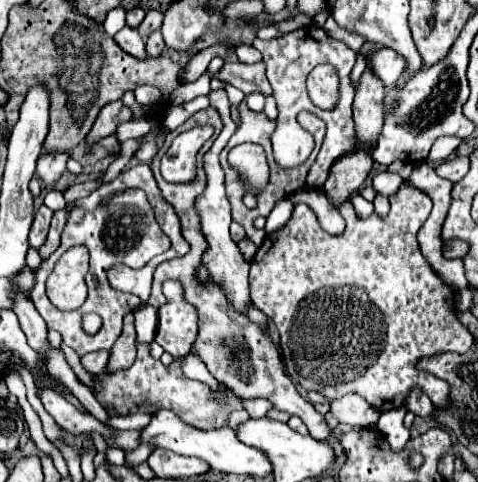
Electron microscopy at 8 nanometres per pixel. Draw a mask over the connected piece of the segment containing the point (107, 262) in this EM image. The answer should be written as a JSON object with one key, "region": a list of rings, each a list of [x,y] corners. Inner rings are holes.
{"region":[[[133,188],[133,190],[129,190],[129,200],[109,200],[93,212],[73,210],[69,214],[65,230],[61,234],[61,246],[37,270],[37,282],[31,292],[33,304],[35,304],[37,312],[43,316],[43,320],[47,322],[47,328],[57,330],[63,336],[63,342],[67,346],[71,346],[79,356],[85,356],[87,352],[95,352],[95,350],[111,350],[111,346],[121,336],[123,316],[127,312],[133,312],[141,304],[141,300],[135,294],[127,294],[127,292],[119,292],[119,290],[111,288],[111,284],[107,280],[107,272],[111,270],[111,266],[115,266],[117,263],[125,264],[129,268],[143,268],[153,256],[165,252],[169,246],[171,246],[169,238],[159,228],[153,212],[151,212],[151,206],[141,190]],[[73,246],[87,246],[87,250],[89,250],[89,272],[85,277],[89,292],[87,300],[81,308],[71,310],[71,312],[61,312],[59,308],[55,308],[49,302],[49,298],[45,294],[45,280],[53,272],[53,266],[61,258],[61,254]],[[89,312],[99,314],[103,320],[101,330],[97,334],[87,334],[81,328],[81,318]]]}

